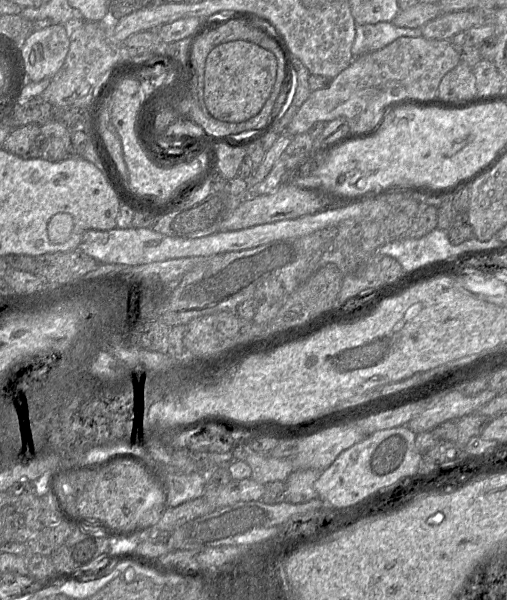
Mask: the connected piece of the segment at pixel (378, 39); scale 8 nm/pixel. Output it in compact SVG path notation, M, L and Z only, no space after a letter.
M392 22L355 24L356 36L351 48L353 58L380 50L401 37L421 37L420 28L400 28Z

